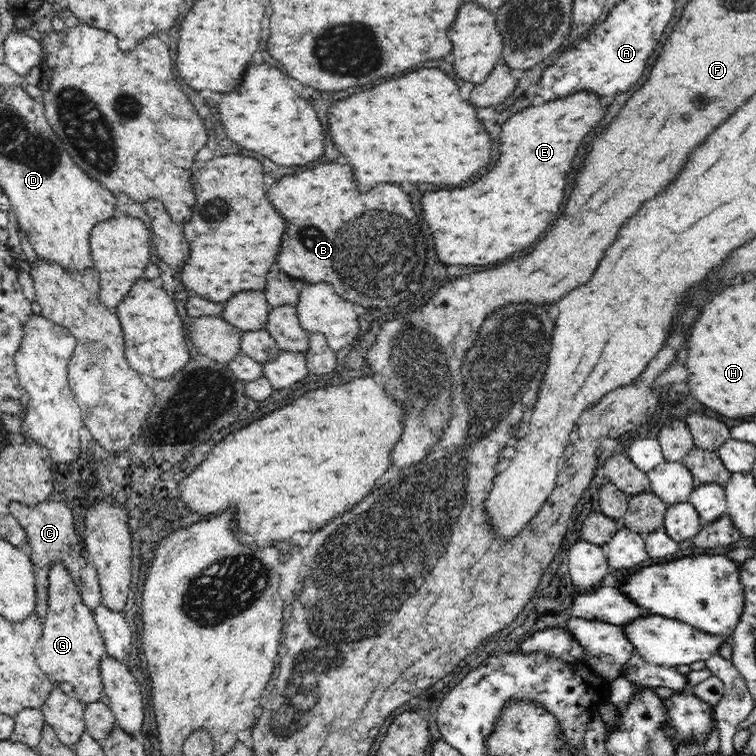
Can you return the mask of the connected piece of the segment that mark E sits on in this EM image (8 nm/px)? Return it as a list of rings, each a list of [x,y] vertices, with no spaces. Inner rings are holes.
[[[580,91],[570,96],[541,102],[514,114],[504,126],[500,136],[500,156],[494,170],[482,176],[468,188],[426,192],[422,196],[422,214],[432,230],[432,238],[438,250],[438,260],[444,264],[462,266],[486,266],[506,260],[514,252],[528,248],[546,228],[560,216],[560,208],[566,200],[568,174],[572,172],[574,158],[582,152],[584,140],[604,120],[606,104],[596,93]]]

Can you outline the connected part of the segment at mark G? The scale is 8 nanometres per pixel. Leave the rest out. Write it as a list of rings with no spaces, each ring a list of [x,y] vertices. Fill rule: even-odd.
[[[54,562],[48,570],[48,612],[42,636],[36,646],[36,662],[49,679],[68,682],[74,687],[75,697],[87,705],[103,700],[100,660],[107,655],[93,611],[83,601],[78,584],[62,562]]]

